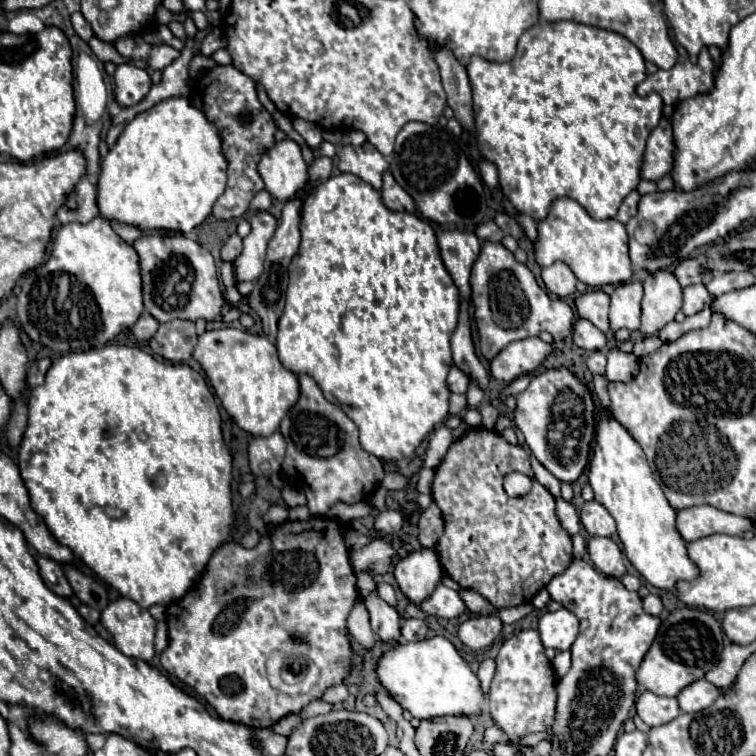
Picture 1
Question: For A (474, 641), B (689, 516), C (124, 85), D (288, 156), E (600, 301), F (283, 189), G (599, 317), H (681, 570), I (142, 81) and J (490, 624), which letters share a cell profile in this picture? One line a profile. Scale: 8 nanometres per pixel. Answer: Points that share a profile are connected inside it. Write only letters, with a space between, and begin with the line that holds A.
A J
B
C I
D F
E G
H

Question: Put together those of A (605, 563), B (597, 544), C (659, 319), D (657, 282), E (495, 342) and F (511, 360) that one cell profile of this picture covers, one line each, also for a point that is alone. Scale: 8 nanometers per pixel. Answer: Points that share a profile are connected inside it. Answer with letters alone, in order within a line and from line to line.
A B
C D
E
F

